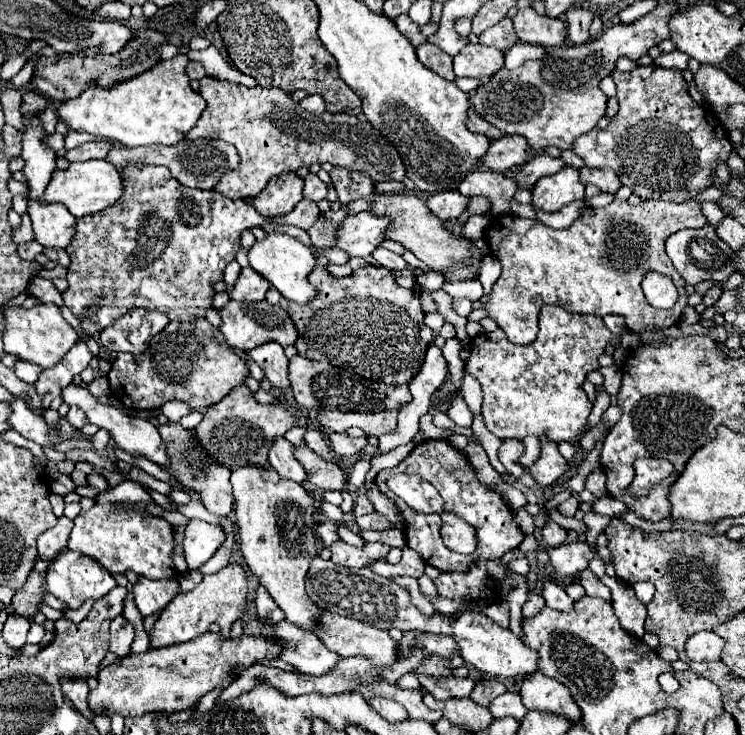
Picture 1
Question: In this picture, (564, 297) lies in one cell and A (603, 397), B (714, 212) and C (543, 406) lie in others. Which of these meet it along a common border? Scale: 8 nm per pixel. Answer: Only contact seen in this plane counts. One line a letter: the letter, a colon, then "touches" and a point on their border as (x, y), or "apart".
A: apart
B: touches (703, 213)
C: touches (538, 322)

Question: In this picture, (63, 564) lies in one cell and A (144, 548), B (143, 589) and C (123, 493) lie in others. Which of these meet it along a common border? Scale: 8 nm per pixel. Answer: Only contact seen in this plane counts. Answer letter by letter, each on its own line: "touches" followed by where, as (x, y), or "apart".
A: touches (94, 559)
B: apart
C: apart

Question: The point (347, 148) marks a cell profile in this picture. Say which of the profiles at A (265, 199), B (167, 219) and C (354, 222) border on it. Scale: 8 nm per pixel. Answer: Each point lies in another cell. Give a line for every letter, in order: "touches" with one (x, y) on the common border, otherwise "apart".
A: touches (269, 179)
B: touches (226, 195)
C: apart

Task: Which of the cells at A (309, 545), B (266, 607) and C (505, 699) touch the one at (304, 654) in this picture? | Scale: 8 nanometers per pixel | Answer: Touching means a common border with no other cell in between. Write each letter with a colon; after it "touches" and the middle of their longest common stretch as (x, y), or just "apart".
A: touches (299, 627)
B: touches (277, 623)
C: apart

